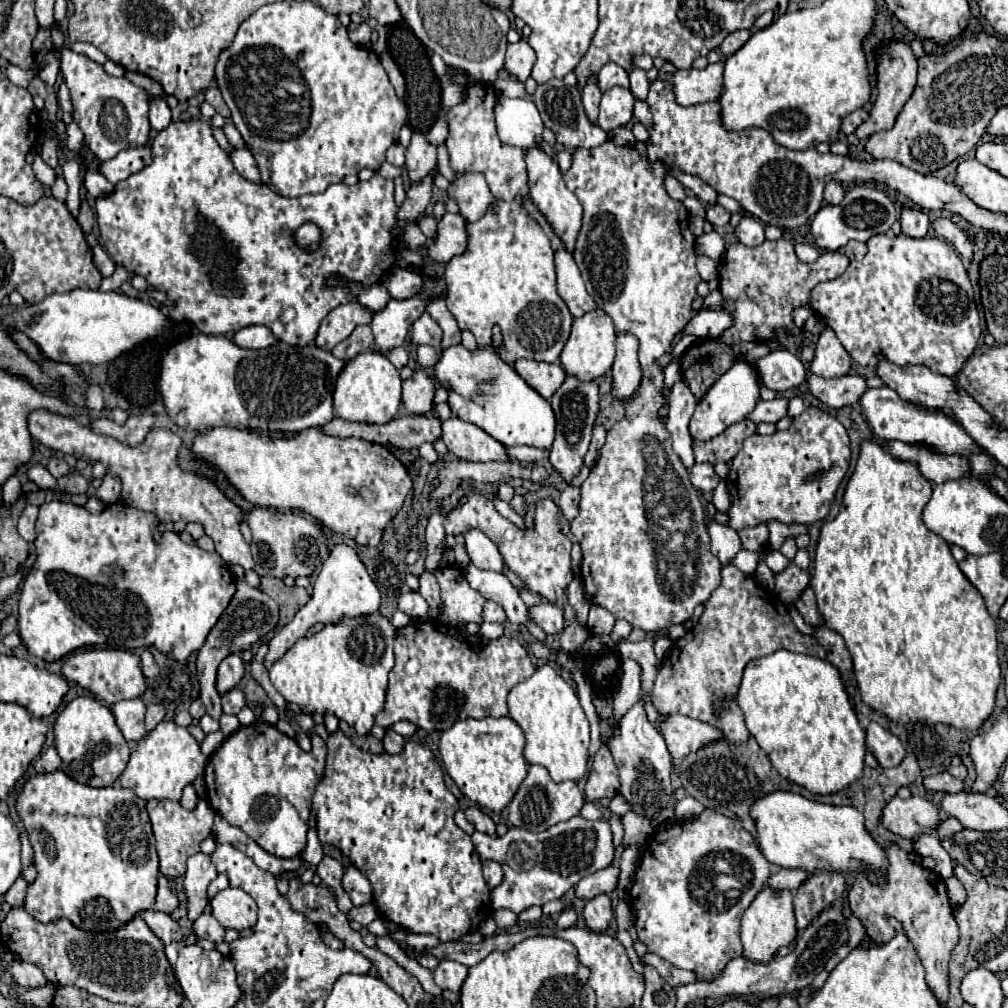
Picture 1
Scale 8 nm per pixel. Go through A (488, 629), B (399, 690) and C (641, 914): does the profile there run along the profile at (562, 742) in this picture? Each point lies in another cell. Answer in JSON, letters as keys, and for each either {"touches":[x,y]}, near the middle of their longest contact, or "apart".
{"A":"apart","B":{"touches":[515,685]},"C":"apart"}

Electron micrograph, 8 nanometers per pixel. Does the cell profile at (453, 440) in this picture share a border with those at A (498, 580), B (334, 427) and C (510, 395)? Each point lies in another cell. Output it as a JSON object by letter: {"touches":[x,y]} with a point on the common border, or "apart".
{"A":"apart","B":{"touches":[441,430]},"C":{"touches":[480,429]}}

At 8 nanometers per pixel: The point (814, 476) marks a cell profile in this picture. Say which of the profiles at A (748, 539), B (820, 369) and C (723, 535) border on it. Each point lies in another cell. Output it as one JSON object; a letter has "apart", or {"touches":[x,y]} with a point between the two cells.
{"A":{"touches":[753,526]},"B":"apart","C":{"touches":[732,527]}}

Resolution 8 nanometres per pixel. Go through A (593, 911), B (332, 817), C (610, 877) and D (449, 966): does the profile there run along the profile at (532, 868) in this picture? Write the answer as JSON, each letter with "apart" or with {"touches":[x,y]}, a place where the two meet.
{"A":"apart","B":{"touches":[474,847]},"C":{"touches":[596,871]},"D":"apart"}

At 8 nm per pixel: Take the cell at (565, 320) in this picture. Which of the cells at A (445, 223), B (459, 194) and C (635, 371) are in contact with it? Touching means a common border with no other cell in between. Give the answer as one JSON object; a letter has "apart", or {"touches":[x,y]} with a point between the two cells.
{"A":{"touches":[465,247]},"B":{"touches":[488,189]},"C":"apart"}

